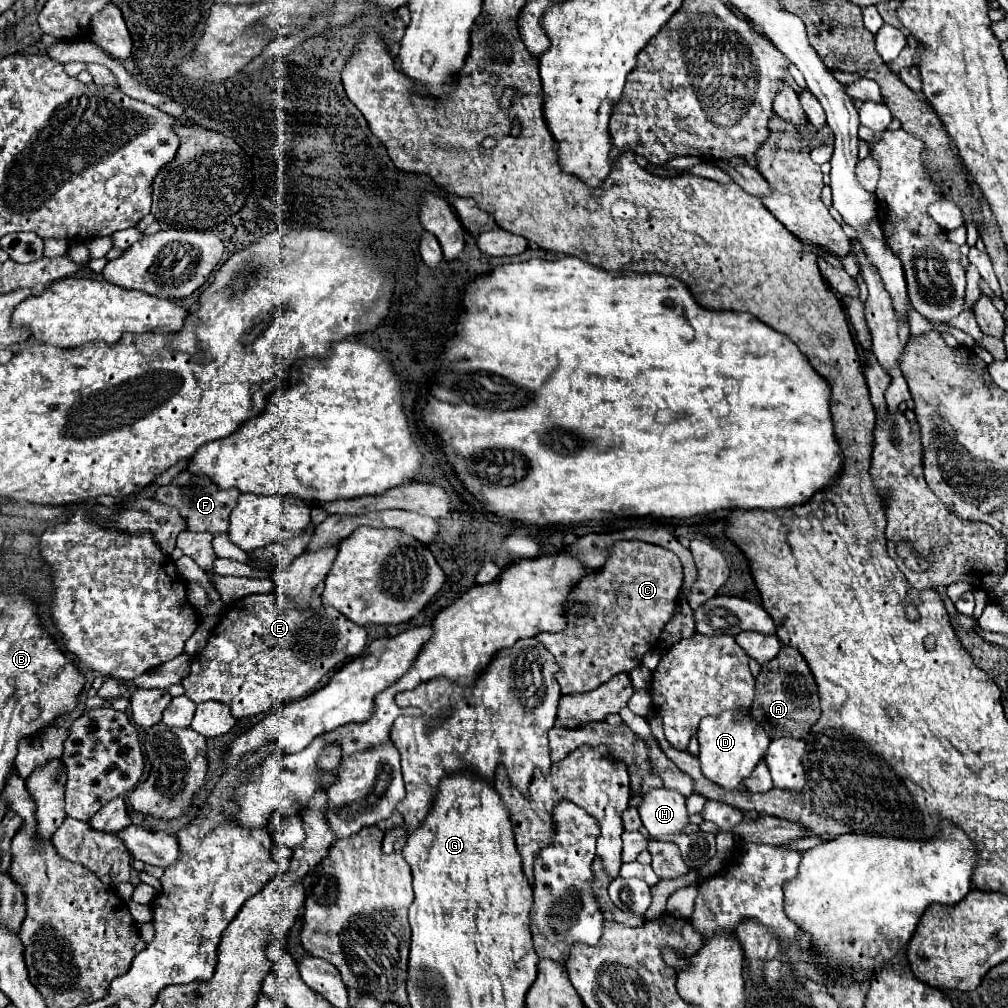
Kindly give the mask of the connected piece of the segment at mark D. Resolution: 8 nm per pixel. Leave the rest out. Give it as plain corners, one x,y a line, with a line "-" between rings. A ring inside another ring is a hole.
733,709
723,711
717,717
705,717
699,725
697,737
703,775
725,789
743,789
743,779
751,775
771,743
769,733
757,725
749,709

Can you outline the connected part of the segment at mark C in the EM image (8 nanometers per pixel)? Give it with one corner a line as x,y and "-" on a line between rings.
645,541
613,543
607,549
605,565
595,573
587,573
579,583
573,585
563,607
567,619
565,631
535,635
535,639
539,639
539,643
555,657
559,665
555,679
561,685
561,693
571,695
593,691
595,687
607,683
613,675
629,673
633,667
641,665
643,655
659,645
659,637
675,613
681,585
683,567
675,553

